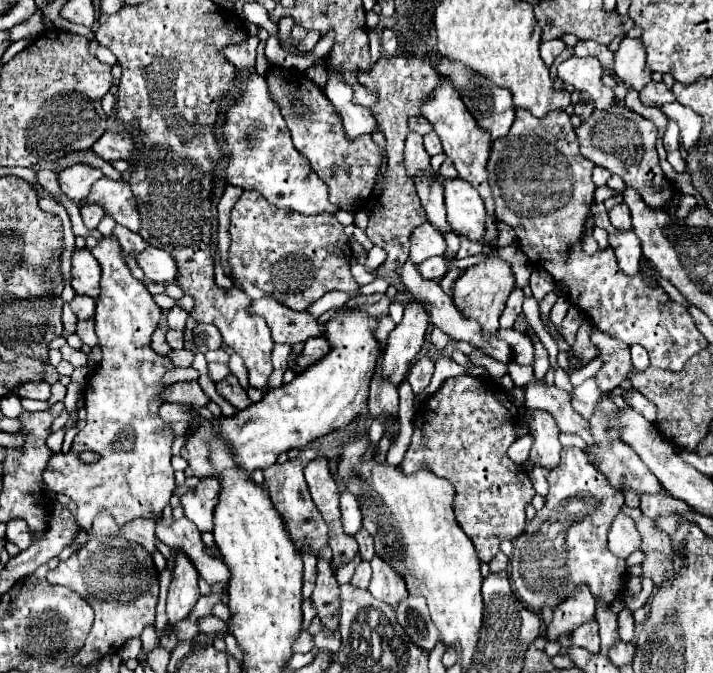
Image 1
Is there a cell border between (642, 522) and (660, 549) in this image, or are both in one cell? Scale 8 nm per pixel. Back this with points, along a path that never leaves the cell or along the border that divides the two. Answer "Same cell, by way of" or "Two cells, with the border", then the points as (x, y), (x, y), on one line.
Same cell, by way of (648, 536)

